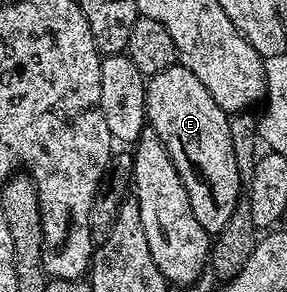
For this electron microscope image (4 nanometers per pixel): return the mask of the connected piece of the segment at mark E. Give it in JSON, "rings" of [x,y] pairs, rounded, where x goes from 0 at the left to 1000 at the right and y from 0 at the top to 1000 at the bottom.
{"rings":[[[613,223],[512,271],[512,414],[523,445],[540,449],[589,510],[603,565],[617,565],[617,586],[631,592],[631,613],[659,661],[659,688],[672,702],[672,743],[700,757],[700,784],[714,784],[725,805],[760,808],[840,705],[833,664],[843,654],[850,664],[854,654],[847,599],[826,572],[826,538],[812,510],[794,384],[777,380],[756,346],[742,346],[728,305],[714,305],[714,291],[686,277],[686,264],[655,229]]]}

